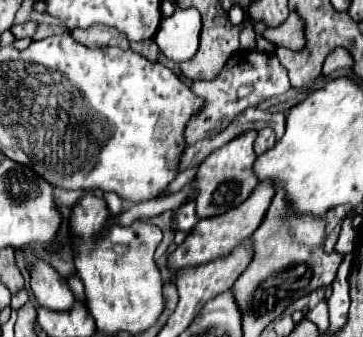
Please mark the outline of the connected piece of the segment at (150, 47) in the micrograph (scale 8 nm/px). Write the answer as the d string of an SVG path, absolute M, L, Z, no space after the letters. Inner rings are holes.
M144 40L144 42L130 42L130 48L134 52L140 52L142 56L146 56L148 60L156 62L158 60L158 46L152 40Z

